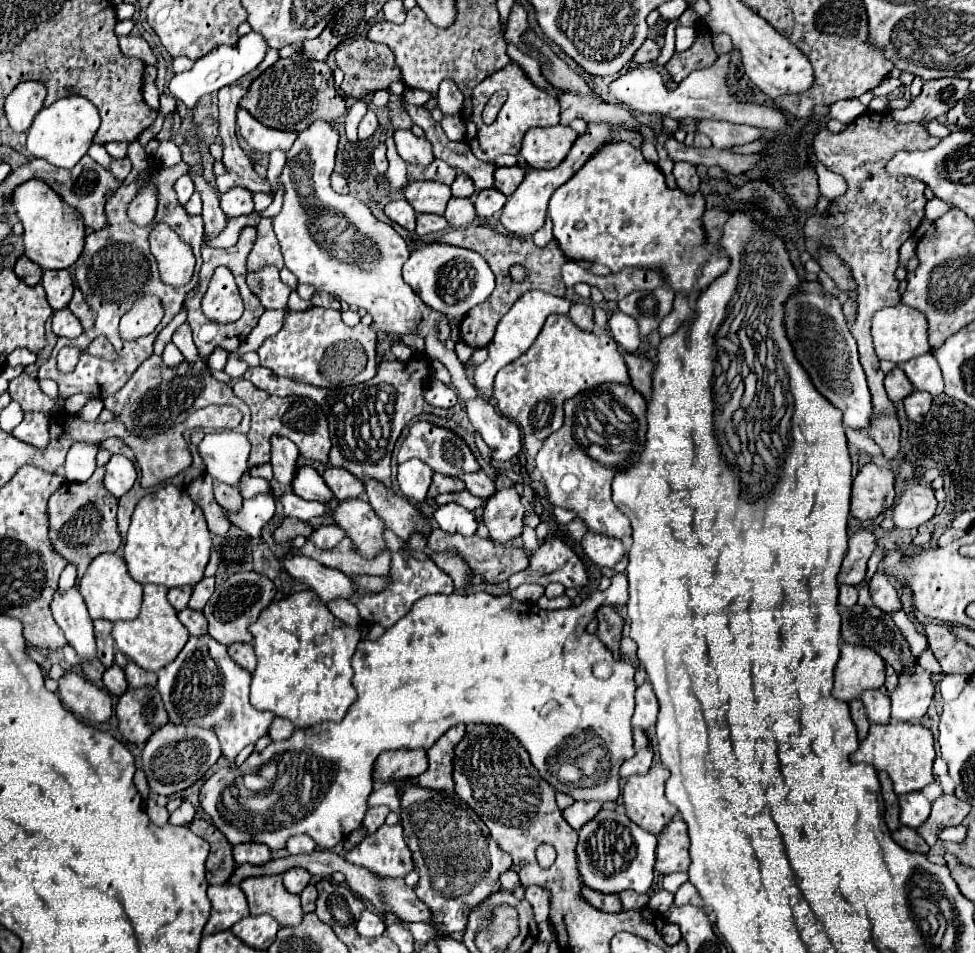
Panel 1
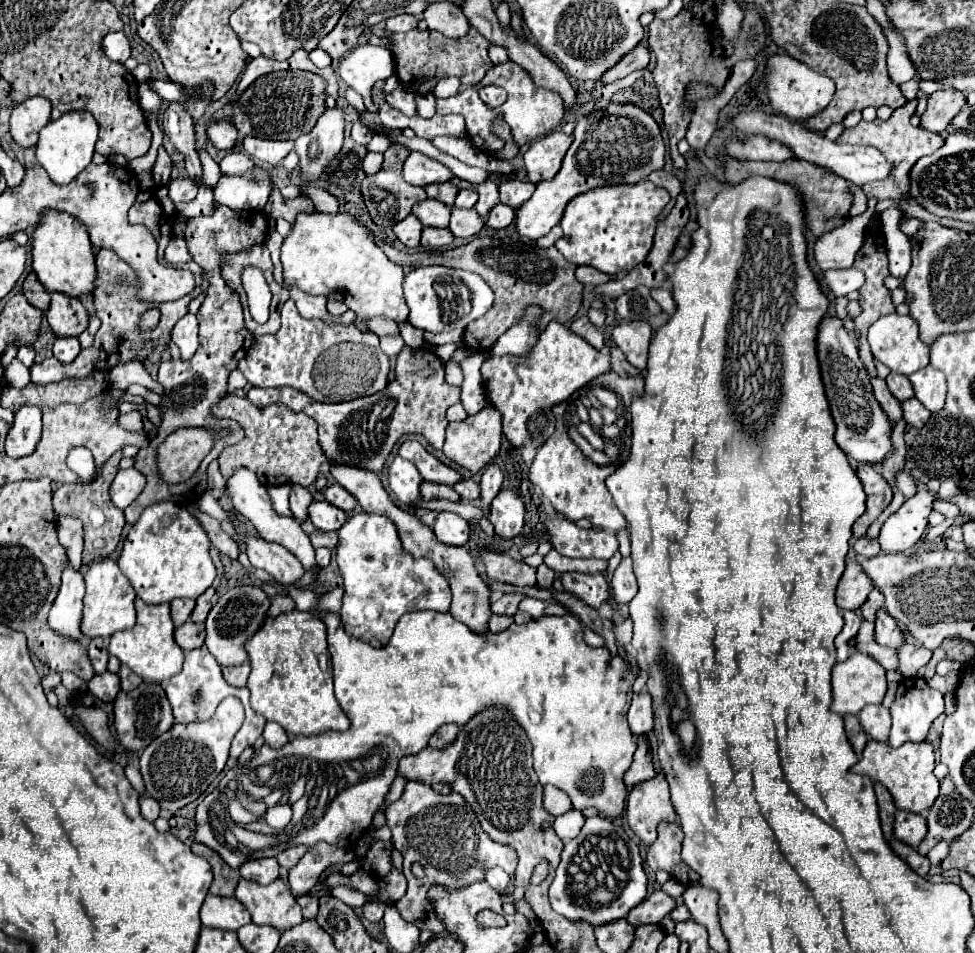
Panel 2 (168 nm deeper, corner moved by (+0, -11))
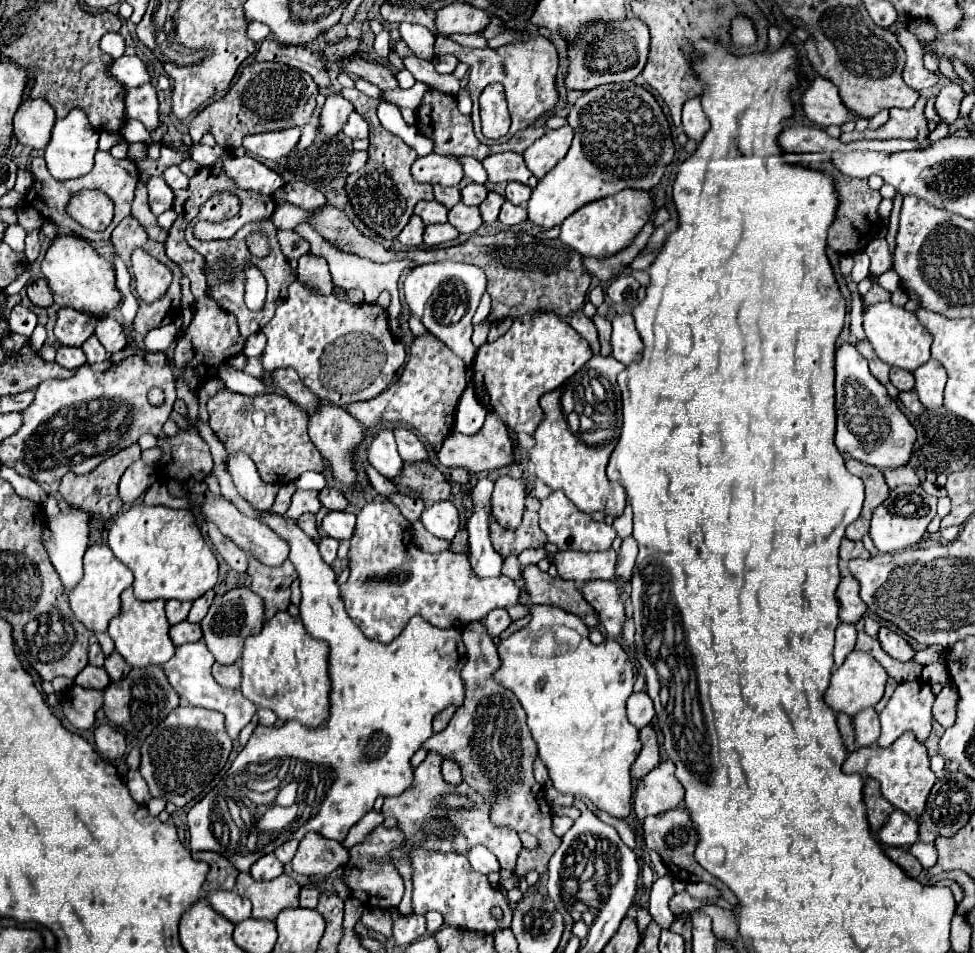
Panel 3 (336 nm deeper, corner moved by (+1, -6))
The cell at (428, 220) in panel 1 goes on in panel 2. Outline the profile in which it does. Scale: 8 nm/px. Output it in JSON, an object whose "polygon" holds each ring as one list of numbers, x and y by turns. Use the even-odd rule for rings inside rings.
{"polygon":[[424,227,422,231,422,249,440,249,444,245,450,245,454,241,454,235,450,229,436,229,436,227]]}

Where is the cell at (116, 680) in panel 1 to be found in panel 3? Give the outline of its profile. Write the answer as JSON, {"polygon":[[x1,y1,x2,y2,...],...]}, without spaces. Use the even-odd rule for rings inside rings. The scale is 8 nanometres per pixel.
{"polygon":[[87,666,83,672,79,672,79,676,75,678,75,684,85,686,85,688,95,688,95,690,105,690,111,684,111,680,109,680,105,668]]}

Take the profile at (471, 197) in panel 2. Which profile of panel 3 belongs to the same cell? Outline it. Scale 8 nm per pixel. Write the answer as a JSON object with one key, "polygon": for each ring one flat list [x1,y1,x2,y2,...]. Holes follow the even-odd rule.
{"polygon":[[467,184,463,190,461,190,461,196,463,196,463,204,469,204,469,206,479,206,485,198,487,198,487,188,483,184]]}

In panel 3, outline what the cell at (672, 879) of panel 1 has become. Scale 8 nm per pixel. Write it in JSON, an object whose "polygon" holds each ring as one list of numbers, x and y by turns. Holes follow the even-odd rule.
{"polygon":[[667,872,665,876,653,882,653,888,650,891,649,912,661,929,669,929,675,918,668,905,669,898,673,896,671,884,673,884,673,874]]}

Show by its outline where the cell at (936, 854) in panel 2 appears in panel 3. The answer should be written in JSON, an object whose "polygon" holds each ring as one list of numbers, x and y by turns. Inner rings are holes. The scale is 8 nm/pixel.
{"polygon":[[915,842,911,848,911,854,917,856,917,860,923,864,925,870,929,870,935,862,937,862,937,848,935,844,923,844,923,842]]}

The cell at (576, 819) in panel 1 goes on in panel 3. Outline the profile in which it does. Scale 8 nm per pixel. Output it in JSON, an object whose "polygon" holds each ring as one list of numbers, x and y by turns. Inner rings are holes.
{"polygon":[[553,816,553,832,557,836,563,836,573,826,573,820,567,816]]}

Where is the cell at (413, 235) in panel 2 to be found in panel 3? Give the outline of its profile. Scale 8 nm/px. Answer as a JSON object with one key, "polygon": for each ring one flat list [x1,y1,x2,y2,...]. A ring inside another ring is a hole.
{"polygon":[[411,216,409,224,403,228,403,232,397,236,399,242,403,246,409,246,409,248,417,248,423,244,423,230,425,230,425,224,423,220,419,220,419,216]]}

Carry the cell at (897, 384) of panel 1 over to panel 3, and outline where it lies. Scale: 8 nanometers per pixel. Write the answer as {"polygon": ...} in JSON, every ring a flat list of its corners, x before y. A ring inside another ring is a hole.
{"polygon":[[891,368,891,384,899,390,899,392,907,392,913,390,915,378,911,372,903,370,903,368]]}

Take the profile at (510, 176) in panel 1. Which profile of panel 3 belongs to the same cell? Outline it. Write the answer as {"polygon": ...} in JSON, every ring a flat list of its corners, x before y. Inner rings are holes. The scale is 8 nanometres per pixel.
{"polygon":[[509,182,507,188,505,188,505,198,515,204,515,206,521,206,529,200,531,196,531,188,525,186,525,184,519,184,519,182]]}

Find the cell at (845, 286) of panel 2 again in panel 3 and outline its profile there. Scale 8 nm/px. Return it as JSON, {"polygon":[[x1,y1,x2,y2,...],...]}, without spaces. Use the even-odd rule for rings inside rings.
{"polygon":[[861,250,861,252,853,254,853,268,851,268,851,272,849,272,849,278,843,278,843,280,845,280,847,284,849,284,849,282,859,284,859,282,865,280,867,276,869,276,869,256,867,256,865,250]]}

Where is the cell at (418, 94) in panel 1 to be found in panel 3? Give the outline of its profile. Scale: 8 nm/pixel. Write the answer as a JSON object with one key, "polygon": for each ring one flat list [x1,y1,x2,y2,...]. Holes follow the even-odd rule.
{"polygon":[[437,36,435,52,453,54,453,56,457,56,461,62,465,62,469,66,469,82,467,82,465,90,469,92,469,98,473,100,473,114,471,114,471,118,473,118,473,126,475,126,475,136,483,144,507,142,515,132,533,126,543,114,547,114,549,110,553,110,559,104,559,92,557,92,557,86,555,86,559,58,557,58,555,46,547,38,543,38,543,36,537,36,535,40,529,40,527,44,507,44,507,46,495,48,495,50,493,48,485,48,485,50,465,48,465,46,459,46,459,44,455,44,453,40,449,40,445,36],[491,82,501,82,505,86,509,114,511,114,511,128,499,140,485,138,481,134,481,128,479,128,479,102,477,102,477,98,479,98,481,90,487,84,491,84]]}

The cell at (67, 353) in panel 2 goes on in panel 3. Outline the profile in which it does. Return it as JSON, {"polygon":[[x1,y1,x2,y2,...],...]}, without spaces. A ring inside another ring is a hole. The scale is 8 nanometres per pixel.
{"polygon":[[59,346,57,348,57,356,55,356,55,362,61,364,63,368,79,368,83,366,87,360,85,360,85,354,81,348,75,348,75,346]]}

